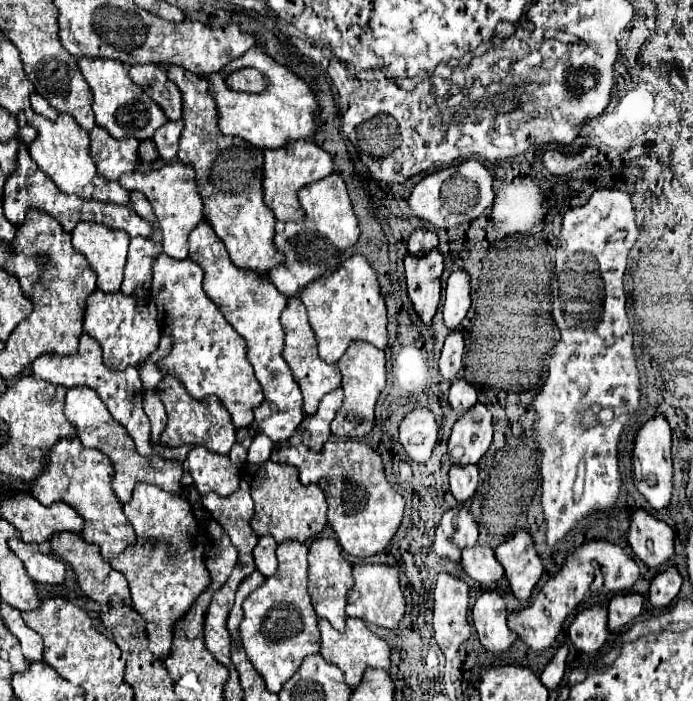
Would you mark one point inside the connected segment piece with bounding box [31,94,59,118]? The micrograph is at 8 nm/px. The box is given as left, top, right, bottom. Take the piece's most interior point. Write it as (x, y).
(38, 102)

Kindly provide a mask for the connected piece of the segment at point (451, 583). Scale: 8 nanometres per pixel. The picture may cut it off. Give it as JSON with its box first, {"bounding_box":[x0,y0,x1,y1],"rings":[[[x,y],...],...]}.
{"bounding_box":[431,574,471,644],"rings":[[[439,574],[439,578],[435,578],[431,598],[433,598],[433,606],[431,606],[433,608],[433,630],[441,638],[441,644],[453,644],[453,642],[459,644],[459,640],[461,640],[461,644],[467,642],[469,636],[471,636],[471,624],[467,620],[469,586],[459,578],[453,578],[449,574]]]}

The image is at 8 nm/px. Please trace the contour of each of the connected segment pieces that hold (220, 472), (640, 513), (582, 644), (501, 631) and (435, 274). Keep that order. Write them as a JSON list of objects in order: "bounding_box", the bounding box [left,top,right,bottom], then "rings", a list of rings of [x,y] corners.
[{"bounding_box":[187,448,239,496],"rings":[[[193,448],[187,456],[187,464],[201,494],[217,492],[229,496],[239,490],[239,470],[231,464],[229,456],[209,452],[207,448]]]},{"bounding_box":[629,510,675,568],"rings":[[[637,510],[631,516],[629,544],[641,562],[659,568],[675,554],[675,532],[645,510]]]},{"bounding_box":[569,606,607,654],"rings":[[[593,606],[583,610],[569,626],[569,638],[581,654],[597,654],[607,642],[607,610]]]},{"bounding_box":[471,592,517,654],"rings":[[[483,592],[471,612],[481,646],[487,652],[503,654],[513,646],[517,634],[507,628],[505,602],[497,592]]]},{"bounding_box":[405,250,443,326],"rings":[[[431,250],[423,258],[405,258],[405,282],[407,294],[413,302],[417,316],[425,326],[431,326],[433,316],[439,306],[441,292],[441,274],[443,274],[443,256],[439,250]]]}]

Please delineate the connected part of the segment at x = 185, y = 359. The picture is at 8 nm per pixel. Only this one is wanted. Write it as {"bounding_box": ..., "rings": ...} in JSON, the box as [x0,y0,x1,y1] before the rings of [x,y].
{"bounding_box":[151,252,263,428],"rings":[[[161,252],[153,262],[151,292],[159,312],[159,326],[163,334],[171,336],[171,350],[167,358],[161,358],[159,370],[163,370],[163,376],[173,374],[181,380],[197,400],[217,396],[229,410],[235,428],[243,428],[253,422],[253,408],[263,402],[263,390],[245,356],[243,338],[205,296],[201,282],[203,270],[191,260],[179,262]]]}

